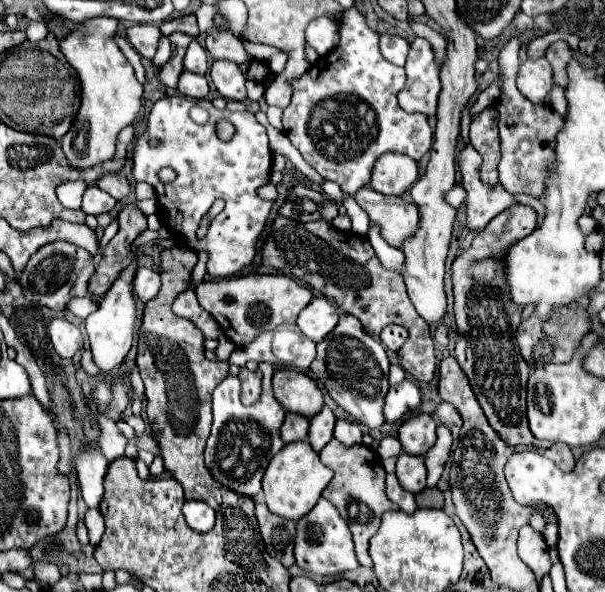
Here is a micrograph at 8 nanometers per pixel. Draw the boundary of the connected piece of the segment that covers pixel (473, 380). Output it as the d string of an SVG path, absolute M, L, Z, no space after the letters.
M516 203L512 209L506 209L504 213L496 215L494 221L490 221L486 225L484 231L476 233L470 249L466 249L454 263L452 263L452 283L454 283L454 315L456 315L456 325L458 325L458 341L456 341L456 361L460 363L462 371L466 373L478 403L482 405L488 423L498 431L498 435L512 447L516 445L532 445L538 449L548 449L552 447L550 441L542 441L536 439L532 435L532 431L528 429L528 419L526 419L526 381L528 381L528 373L530 367L526 365L526 361L522 359L518 345L516 345L516 329L520 325L520 315L522 309L516 307L516 303L512 305L512 301L508 299L508 287L504 285L506 281L504 277L504 269L498 269L496 259L502 257L504 249L508 249L508 245L512 245L514 241L518 241L520 237L526 237L534 231L536 227L536 211L528 205L520 205Z

